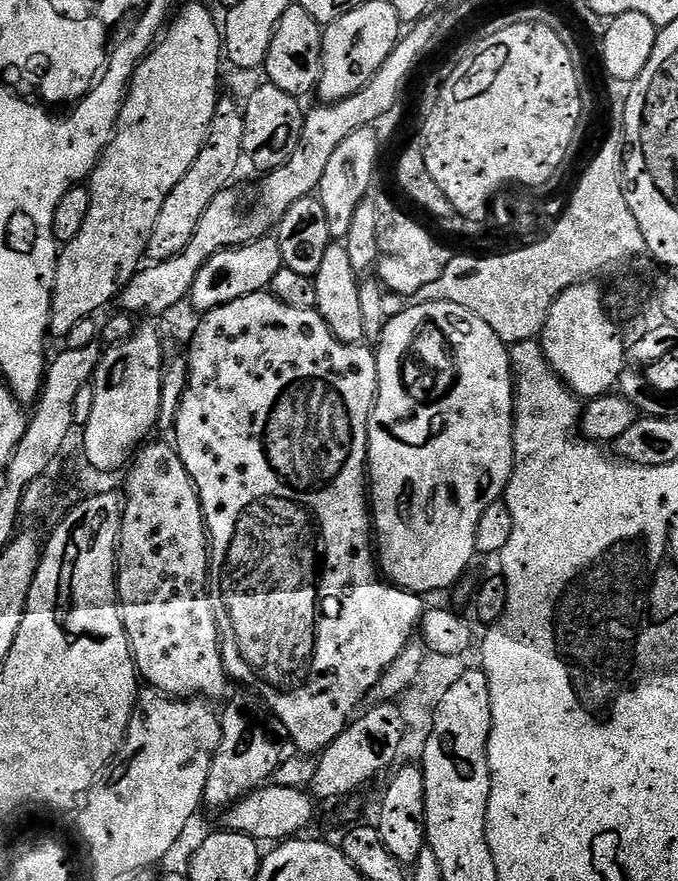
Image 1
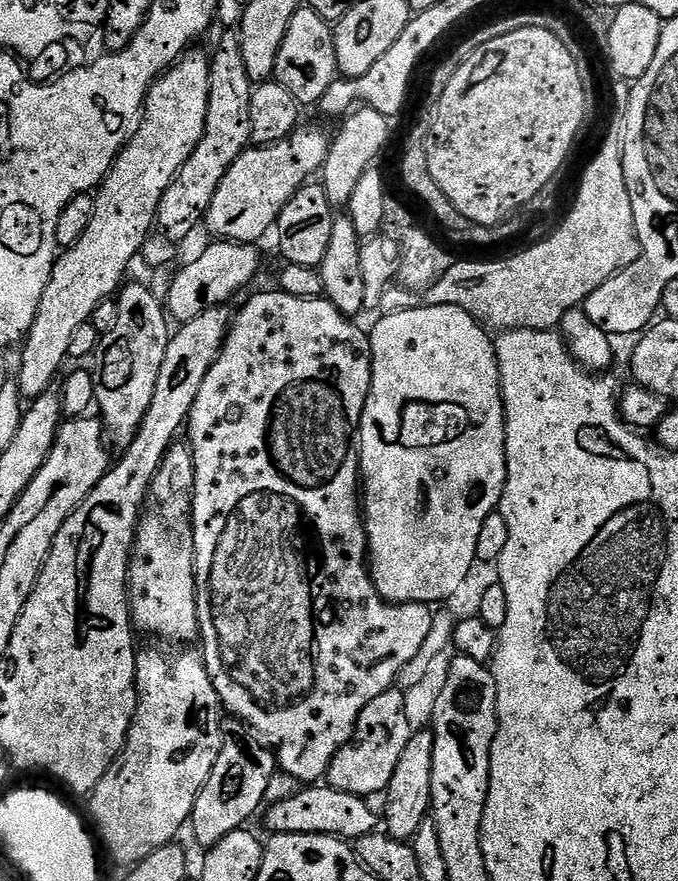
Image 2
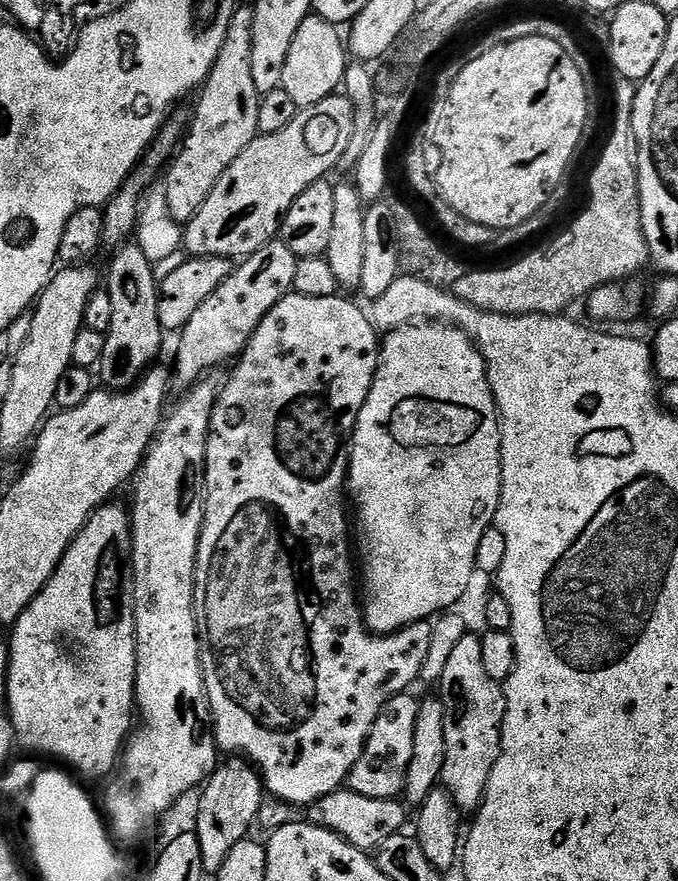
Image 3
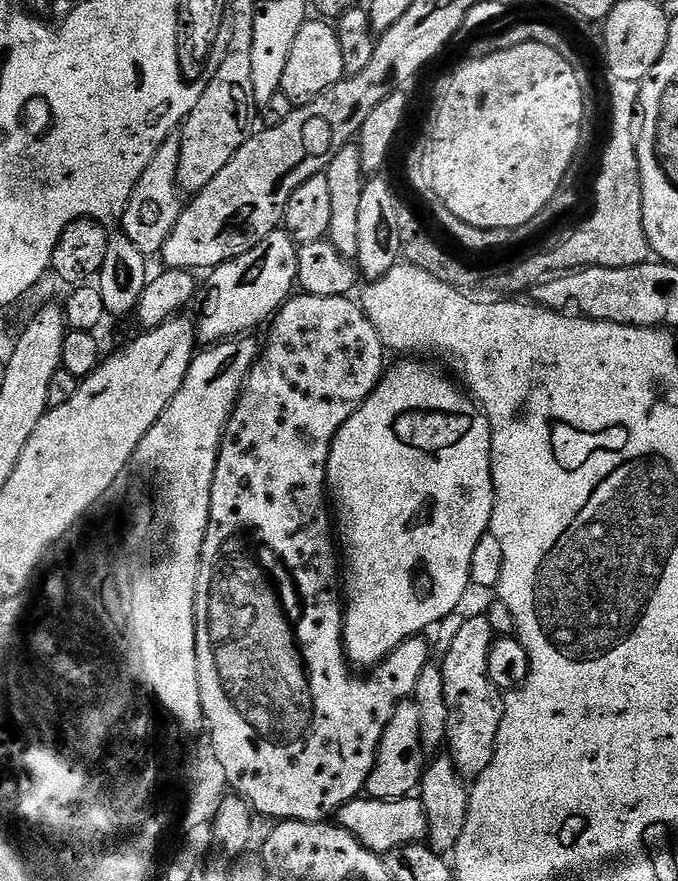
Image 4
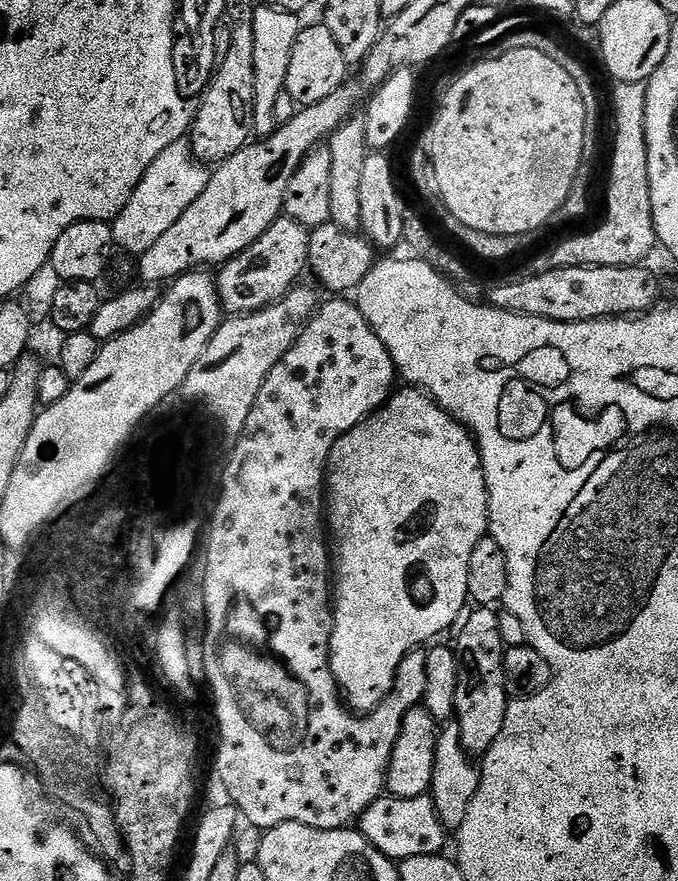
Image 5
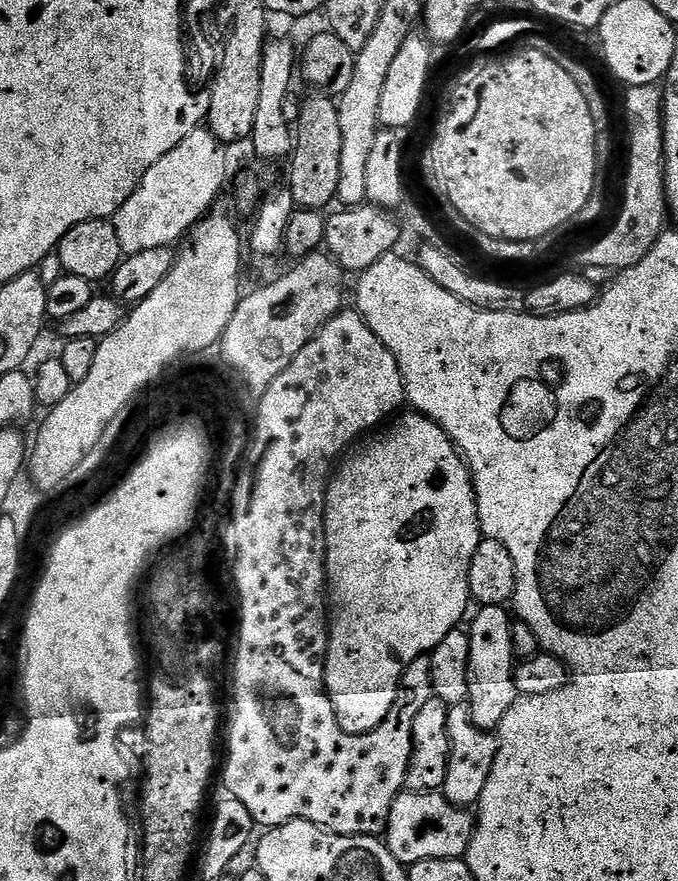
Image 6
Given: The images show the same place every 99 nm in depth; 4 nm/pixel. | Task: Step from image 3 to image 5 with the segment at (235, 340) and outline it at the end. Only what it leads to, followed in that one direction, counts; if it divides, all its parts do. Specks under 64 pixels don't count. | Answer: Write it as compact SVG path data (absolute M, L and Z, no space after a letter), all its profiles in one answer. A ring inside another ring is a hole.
M281 215L280 219L272 223L270 230L266 230L266 234L258 238L258 242L233 256L219 269L220 276L215 277L221 309L228 314L259 312L261 308L281 300L291 288L295 288L303 277L300 275L308 268L308 233L309 229L294 222L289 216Z

